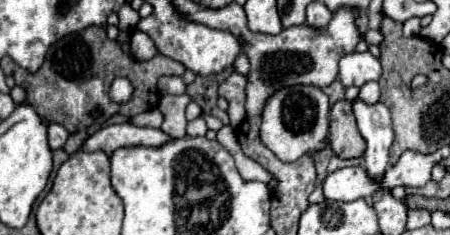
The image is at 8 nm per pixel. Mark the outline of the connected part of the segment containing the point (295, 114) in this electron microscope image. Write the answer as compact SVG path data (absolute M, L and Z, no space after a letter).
M295 85L279 89L263 109L259 137L281 161L297 161L301 155L317 153L327 147L329 139L329 97L319 87Z

